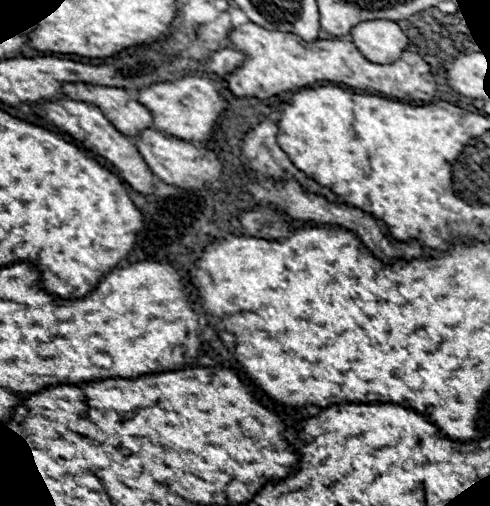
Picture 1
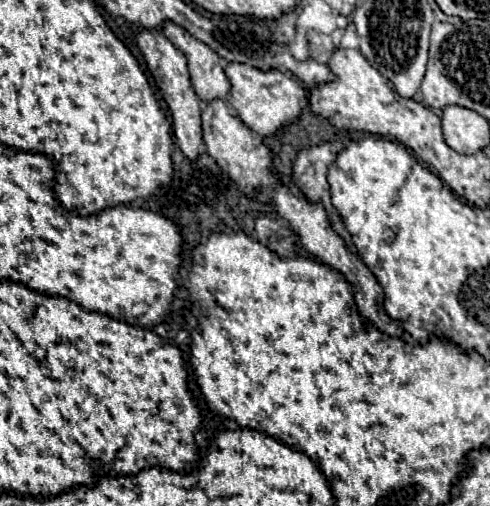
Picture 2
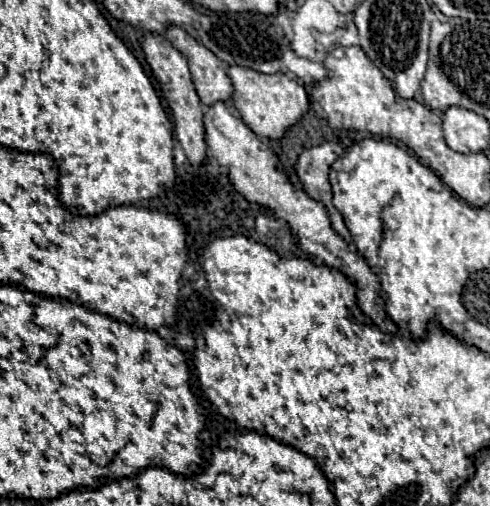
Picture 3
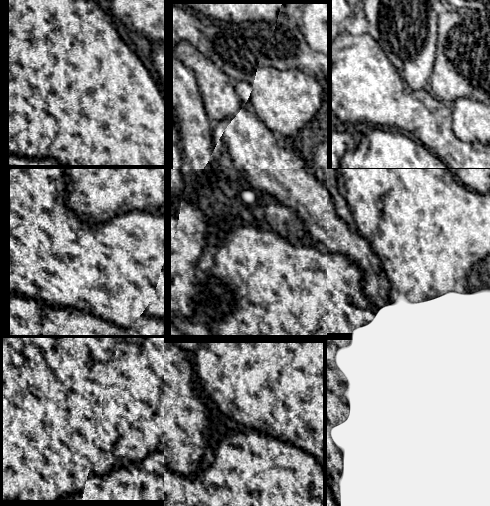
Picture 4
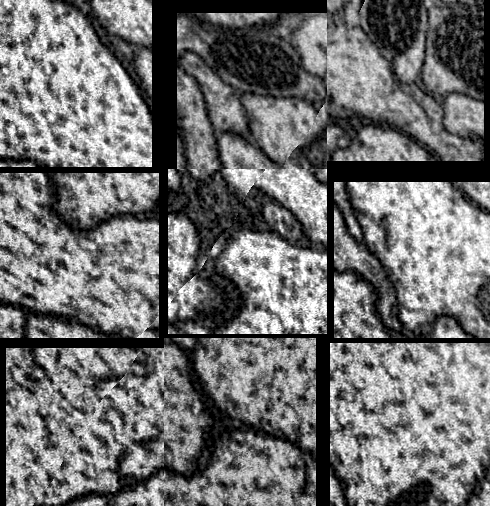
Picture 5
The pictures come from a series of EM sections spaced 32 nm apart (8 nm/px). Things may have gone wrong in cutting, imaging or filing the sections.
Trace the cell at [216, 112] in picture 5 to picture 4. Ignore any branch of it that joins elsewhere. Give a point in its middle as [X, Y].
[220, 100]

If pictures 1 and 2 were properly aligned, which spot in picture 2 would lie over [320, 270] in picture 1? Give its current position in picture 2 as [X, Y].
[303, 303]

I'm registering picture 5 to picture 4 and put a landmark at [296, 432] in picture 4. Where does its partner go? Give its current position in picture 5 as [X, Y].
[291, 428]

